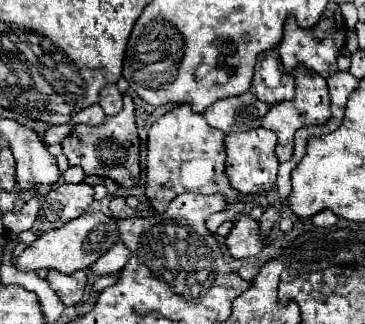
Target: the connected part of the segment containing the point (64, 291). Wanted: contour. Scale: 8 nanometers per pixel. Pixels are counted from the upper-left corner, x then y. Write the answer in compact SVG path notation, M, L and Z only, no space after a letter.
M49 271L47 281L51 289L57 293L61 303L65 307L73 307L81 303L87 287L87 271L75 271L71 275L65 275L61 271Z

